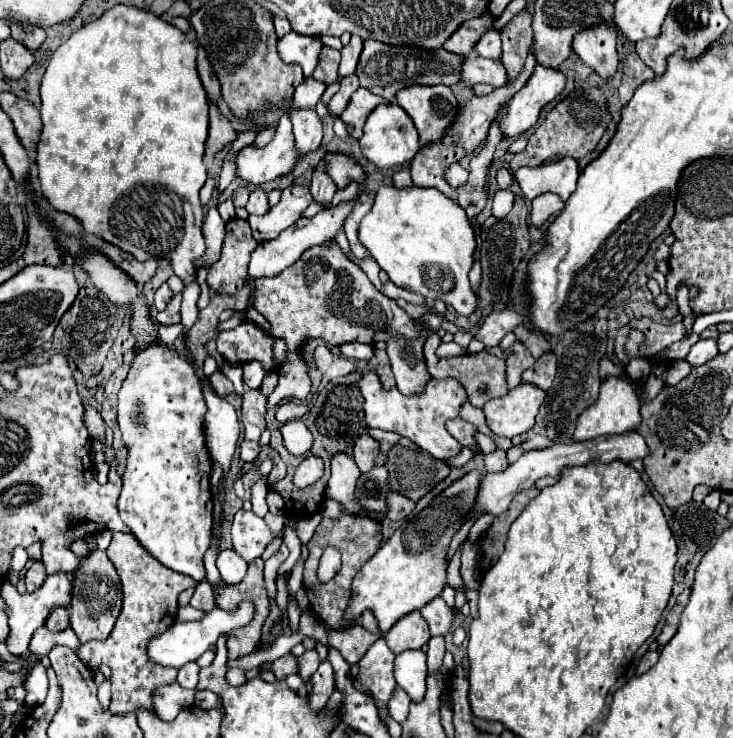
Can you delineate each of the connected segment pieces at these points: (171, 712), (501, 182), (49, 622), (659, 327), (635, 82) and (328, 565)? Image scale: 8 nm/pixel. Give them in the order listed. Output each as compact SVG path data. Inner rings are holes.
M178 683L164 685L156 689L154 697L154 711L158 717L176 717L182 709L190 707L194 703L196 691L186 691Z
M500 169L496 175L496 181L498 181L498 187L502 187L502 189L514 189L514 185L516 185L514 173L510 169Z
M64 607L54 609L54 611L50 613L50 617L46 619L46 627L48 627L50 631L54 631L54 633L66 631L66 629L70 627L70 613L68 613Z
M638 317L638 319L630 321L630 327L632 325L646 335L646 345L648 345L646 351L650 351L650 353L658 353L658 351L666 349L668 345L680 341L682 335L684 335L684 325L682 323L664 325L664 323L656 323L648 317Z
M630 53L624 61L624 75L622 75L622 83L618 87L620 103L626 105L632 99L636 87L652 77L654 77L654 71L638 57L638 53Z
M328 547L320 559L320 567L318 567L318 579L320 581L330 581L340 569L340 551L334 547Z

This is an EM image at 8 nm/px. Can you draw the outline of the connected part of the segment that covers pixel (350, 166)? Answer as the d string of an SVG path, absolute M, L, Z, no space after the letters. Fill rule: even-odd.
M326 153L326 161L328 161L328 173L336 181L338 189L346 187L352 179L358 181L360 185L364 185L366 173L354 157L342 155L342 153Z

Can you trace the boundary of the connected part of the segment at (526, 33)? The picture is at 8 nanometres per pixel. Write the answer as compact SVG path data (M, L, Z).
M522 11L502 29L502 65L506 65L506 73L510 73L506 85L512 85L518 79L518 73L524 69L534 35L530 21L530 13Z

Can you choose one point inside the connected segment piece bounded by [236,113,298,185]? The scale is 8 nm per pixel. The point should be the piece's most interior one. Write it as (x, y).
(258, 166)

